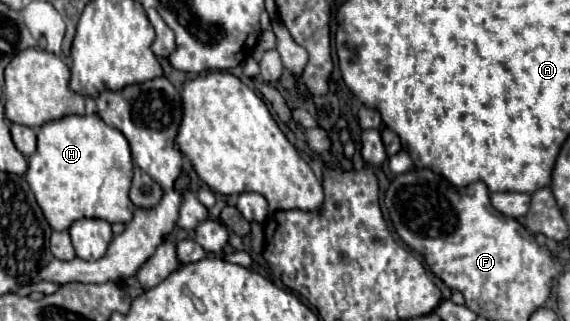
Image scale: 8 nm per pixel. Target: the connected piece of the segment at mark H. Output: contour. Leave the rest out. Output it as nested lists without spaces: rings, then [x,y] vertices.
[[[92,114],[92,116],[66,116],[54,122],[46,122],[36,130],[36,136],[38,136],[38,150],[28,158],[26,180],[52,230],[68,230],[70,224],[80,218],[102,218],[110,224],[114,222],[128,224],[128,220],[132,220],[136,206],[130,202],[128,190],[134,164],[130,156],[130,146],[120,130],[104,124],[104,120],[98,114]]]

